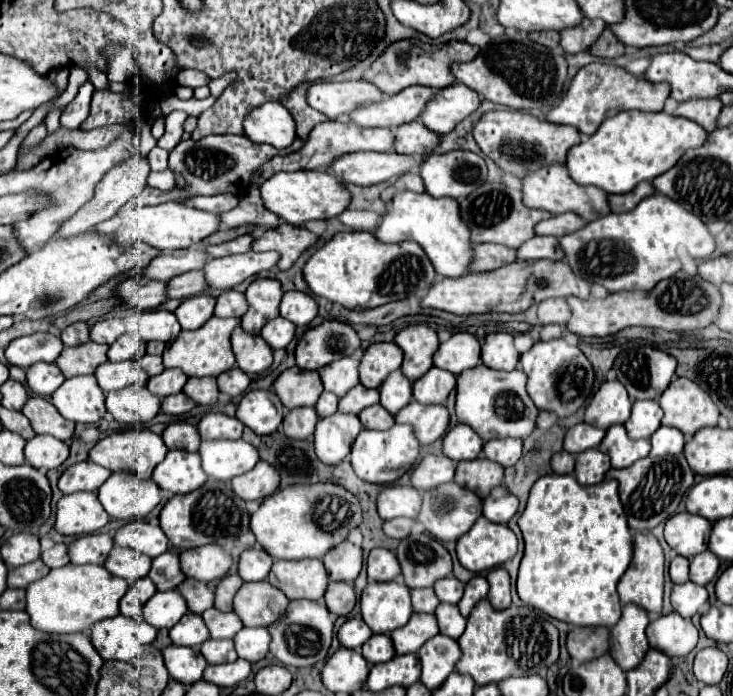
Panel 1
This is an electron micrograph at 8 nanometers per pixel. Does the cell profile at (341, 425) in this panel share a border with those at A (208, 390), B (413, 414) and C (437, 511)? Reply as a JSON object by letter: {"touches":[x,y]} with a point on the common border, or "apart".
{"A":"apart","B":"apart","C":"apart"}

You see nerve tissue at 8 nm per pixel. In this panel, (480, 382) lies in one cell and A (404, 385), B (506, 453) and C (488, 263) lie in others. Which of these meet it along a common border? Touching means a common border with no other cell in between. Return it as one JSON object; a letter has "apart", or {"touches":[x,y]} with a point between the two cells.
{"A":"apart","B":{"touches":[505,436]},"C":"apart"}

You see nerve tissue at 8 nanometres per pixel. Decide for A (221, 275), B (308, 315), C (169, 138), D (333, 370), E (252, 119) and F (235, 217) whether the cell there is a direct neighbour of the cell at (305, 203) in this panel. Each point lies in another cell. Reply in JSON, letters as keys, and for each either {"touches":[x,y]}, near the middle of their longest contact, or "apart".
{"A":"apart","B":"apart","C":"apart","D":"apart","E":"apart","F":{"touches":[264,205]}}

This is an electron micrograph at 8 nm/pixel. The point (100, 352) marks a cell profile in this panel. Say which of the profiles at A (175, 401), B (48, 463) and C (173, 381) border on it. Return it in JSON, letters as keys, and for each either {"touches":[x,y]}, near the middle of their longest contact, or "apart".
{"A":"apart","B":"apart","C":"apart"}

